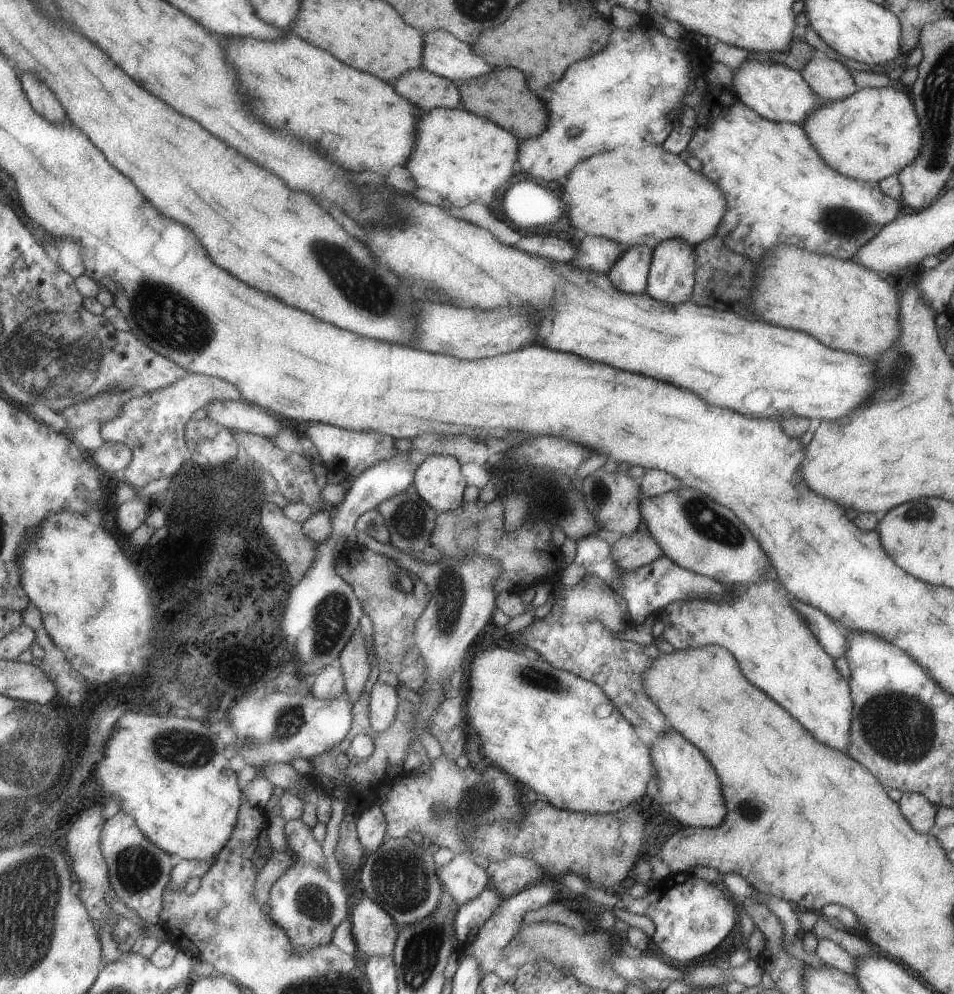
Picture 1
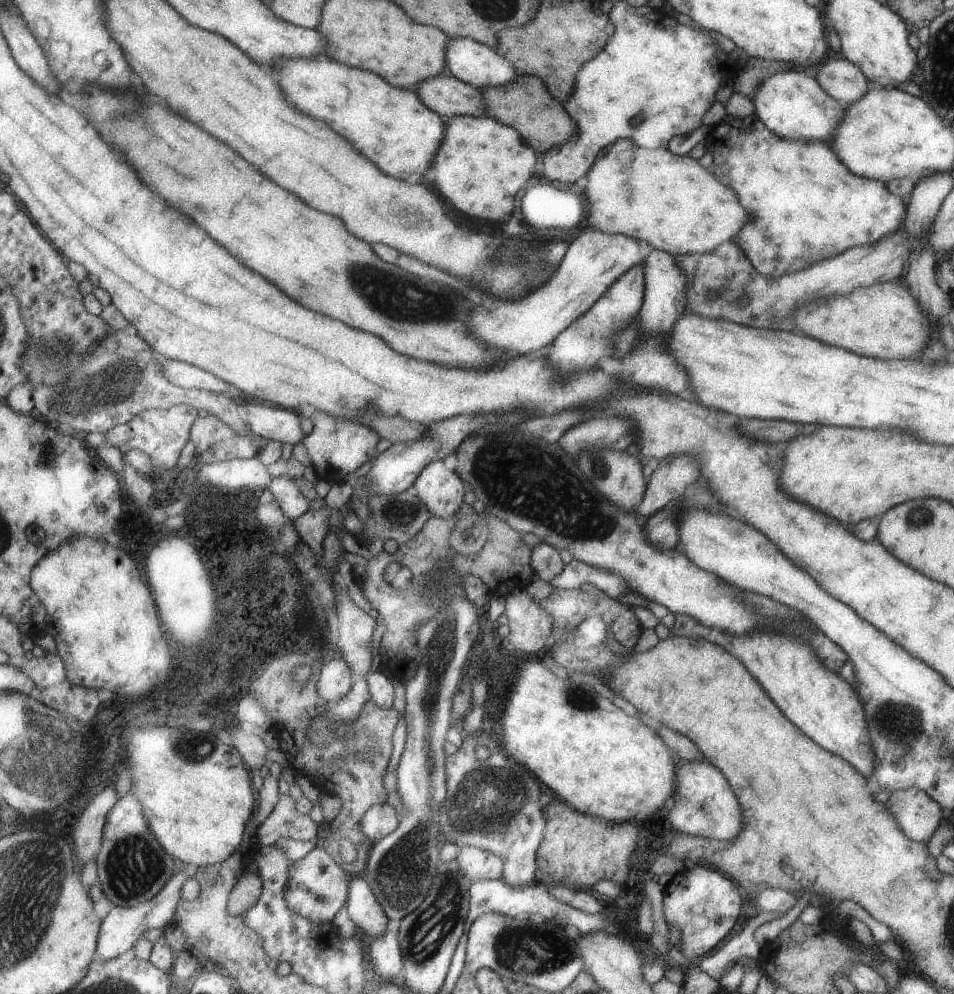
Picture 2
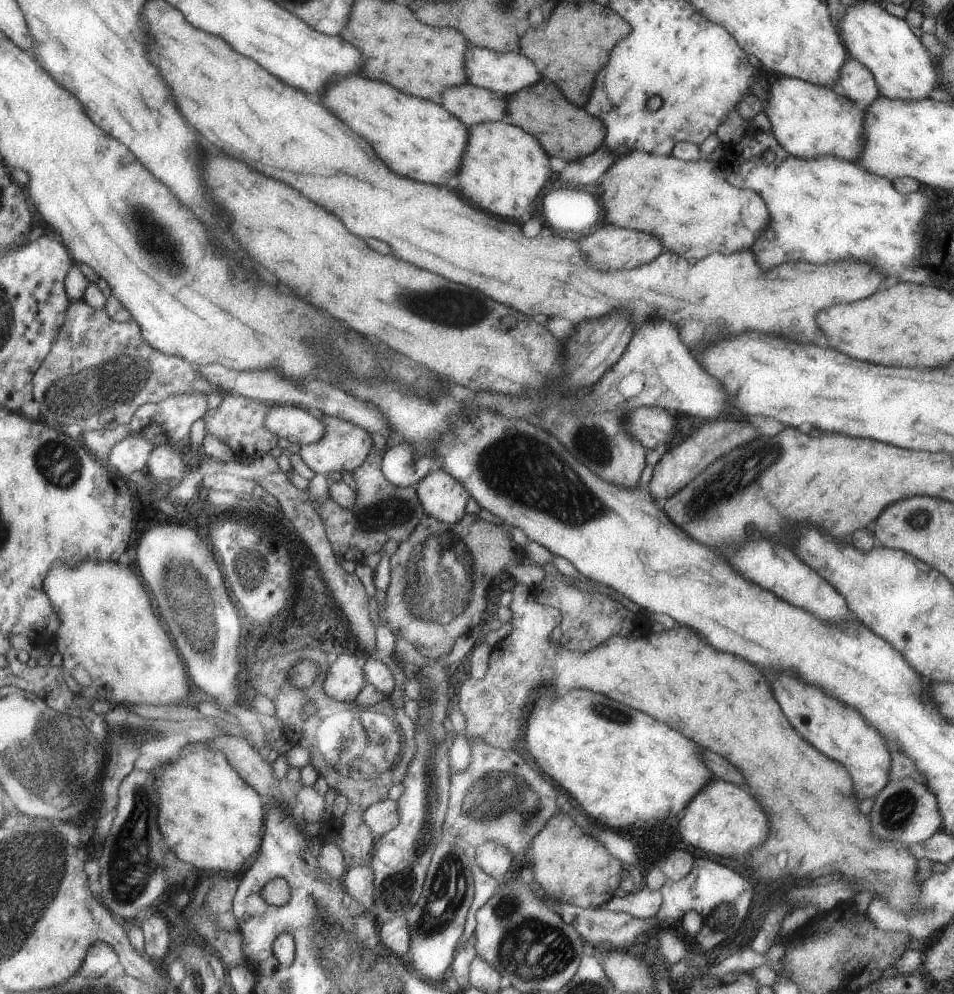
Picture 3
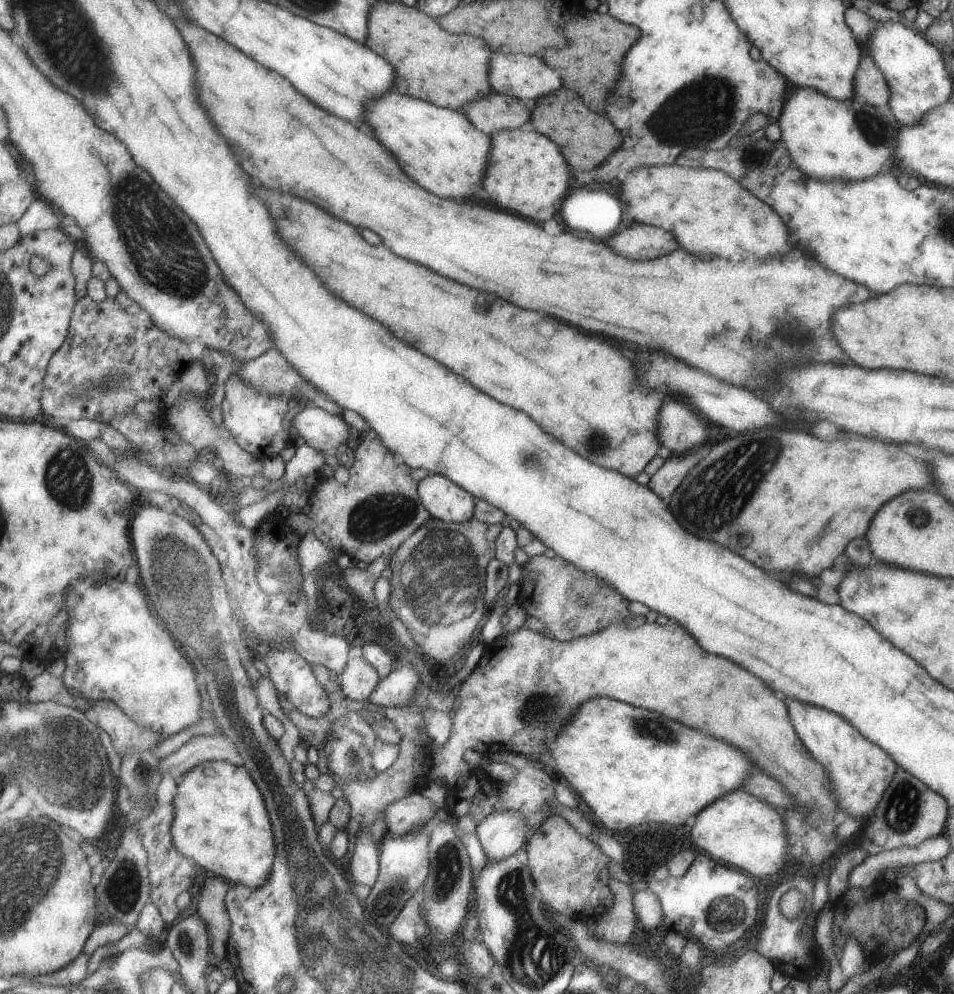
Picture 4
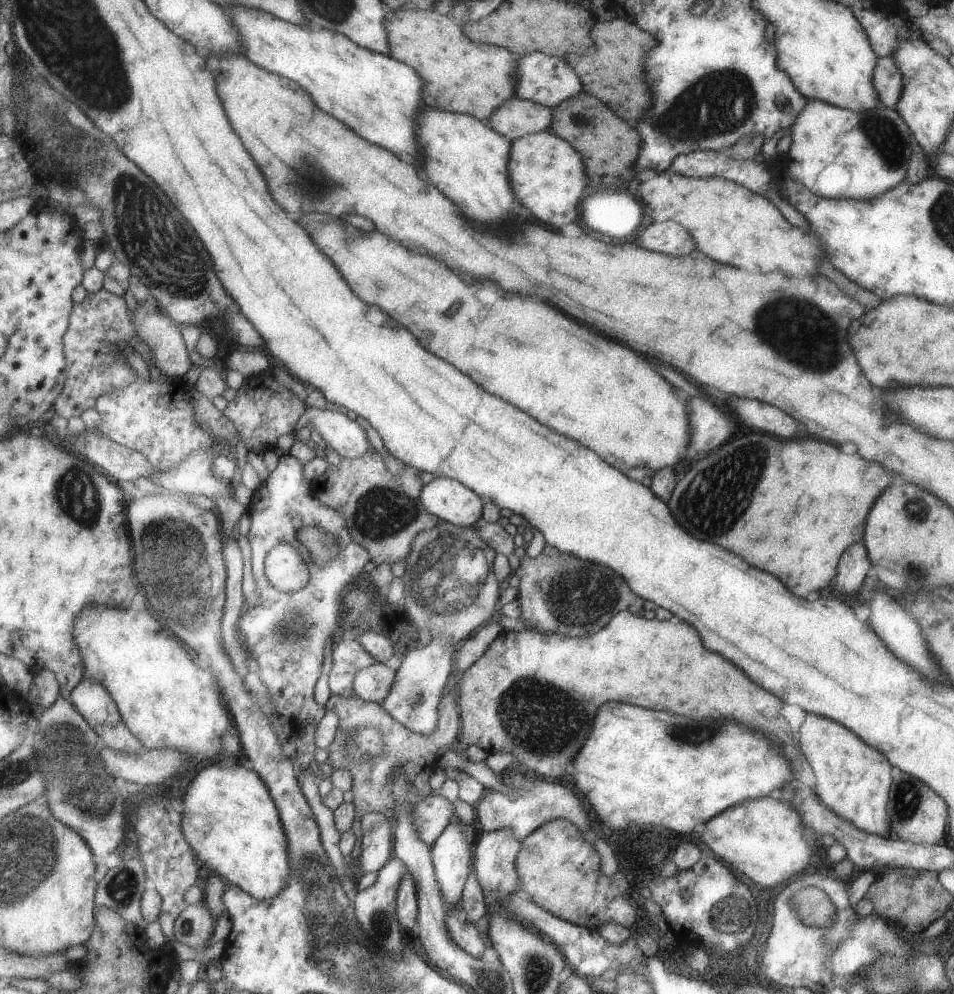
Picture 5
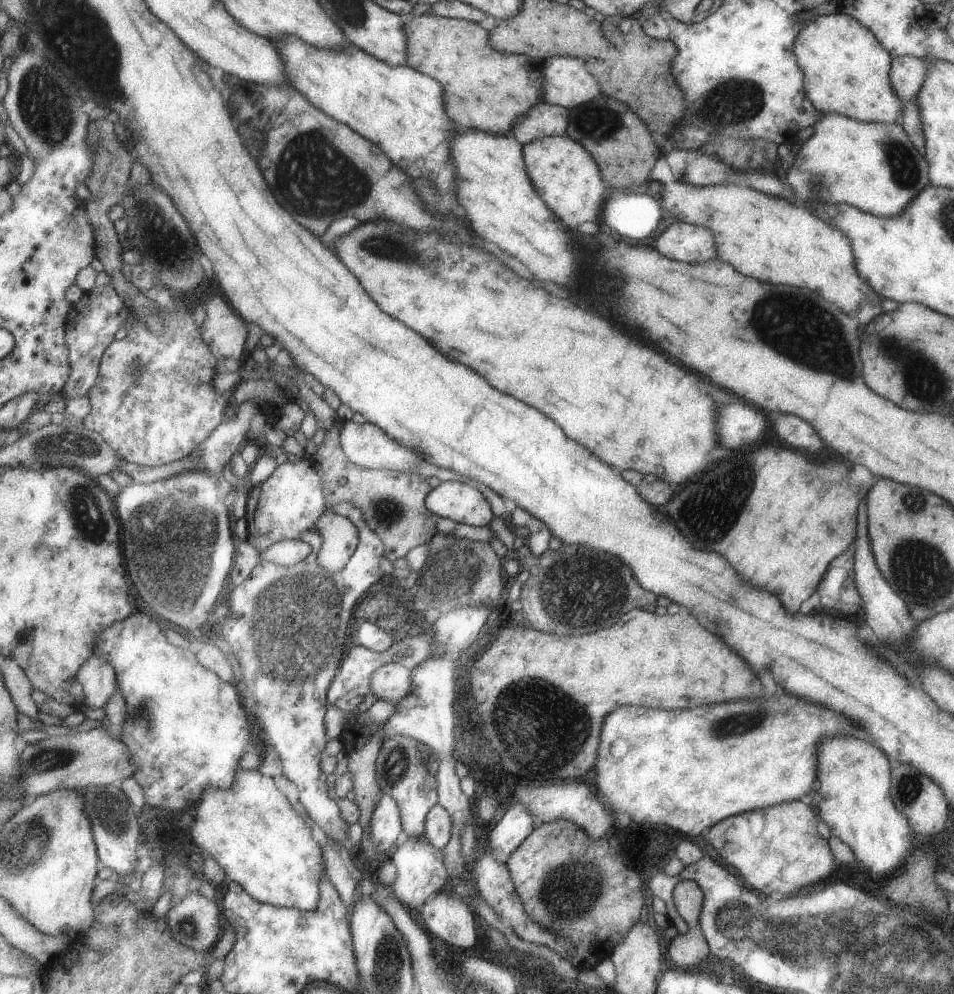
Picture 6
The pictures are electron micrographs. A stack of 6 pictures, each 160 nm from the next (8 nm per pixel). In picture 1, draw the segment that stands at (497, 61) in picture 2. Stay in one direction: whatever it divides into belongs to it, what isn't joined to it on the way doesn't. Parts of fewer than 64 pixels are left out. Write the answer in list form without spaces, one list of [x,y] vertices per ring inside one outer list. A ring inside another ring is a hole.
[[[439,29],[425,34],[424,68],[433,74],[459,83],[494,71],[495,66],[479,56],[470,43],[463,42],[452,32]]]

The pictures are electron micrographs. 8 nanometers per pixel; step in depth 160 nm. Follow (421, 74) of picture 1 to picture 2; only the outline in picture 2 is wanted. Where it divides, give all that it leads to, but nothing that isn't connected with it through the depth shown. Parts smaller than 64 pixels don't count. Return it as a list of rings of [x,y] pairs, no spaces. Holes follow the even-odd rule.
[[[441,73],[421,81],[415,92],[431,110],[446,120],[461,115],[487,115],[482,90],[451,74]]]

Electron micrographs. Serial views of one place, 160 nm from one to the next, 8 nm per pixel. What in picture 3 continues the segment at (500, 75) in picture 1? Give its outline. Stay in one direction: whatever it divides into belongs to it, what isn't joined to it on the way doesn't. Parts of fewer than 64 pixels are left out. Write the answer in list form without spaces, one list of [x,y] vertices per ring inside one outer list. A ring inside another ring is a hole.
[[[551,79],[521,89],[507,96],[508,122],[523,127],[529,134],[535,135],[549,156],[560,157],[568,162],[591,154],[605,138],[605,127],[583,106],[572,103],[563,91]]]

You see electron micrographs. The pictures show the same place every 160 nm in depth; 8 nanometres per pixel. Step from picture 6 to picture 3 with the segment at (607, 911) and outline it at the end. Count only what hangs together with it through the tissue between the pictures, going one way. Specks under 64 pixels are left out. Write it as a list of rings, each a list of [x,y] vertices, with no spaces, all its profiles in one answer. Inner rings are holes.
[[[559,811],[534,838],[530,865],[535,874],[535,880],[545,890],[547,896],[590,909],[598,908],[599,905],[605,904],[615,896],[615,888],[619,886],[619,876],[621,876],[621,870],[624,869],[618,857],[612,855],[598,839],[580,829],[574,816],[565,811]]]

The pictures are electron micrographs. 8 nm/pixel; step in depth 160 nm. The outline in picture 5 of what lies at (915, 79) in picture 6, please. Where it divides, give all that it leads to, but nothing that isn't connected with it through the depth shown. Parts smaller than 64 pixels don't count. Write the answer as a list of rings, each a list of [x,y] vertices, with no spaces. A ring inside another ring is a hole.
[[[891,56],[879,57],[875,62],[871,84],[882,106],[893,108],[900,101],[900,94],[903,92],[903,76],[899,74]]]

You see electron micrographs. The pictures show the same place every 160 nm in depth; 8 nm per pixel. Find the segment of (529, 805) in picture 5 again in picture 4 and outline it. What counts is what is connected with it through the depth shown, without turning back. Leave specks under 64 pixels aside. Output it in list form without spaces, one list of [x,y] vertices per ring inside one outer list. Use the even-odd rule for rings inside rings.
[[[497,811],[478,823],[477,834],[489,860],[505,860],[527,845],[532,831],[517,811]]]

